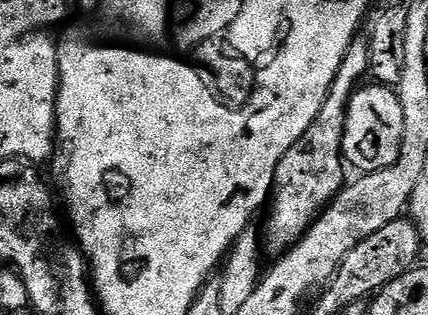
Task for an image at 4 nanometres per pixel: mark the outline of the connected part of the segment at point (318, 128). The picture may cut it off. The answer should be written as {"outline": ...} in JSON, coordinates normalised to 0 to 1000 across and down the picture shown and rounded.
{"outline":[[[850,121],[825,127],[818,159],[808,159],[808,184],[799,184],[799,210],[790,210],[790,235],[771,273],[771,298],[762,298],[762,324],[752,324],[752,349],[743,349],[743,375],[724,387],[724,413],[668,476],[659,514],[650,514],[645,575],[636,581],[631,657],[624,663],[626,702],[617,711],[612,762],[643,806],[661,806],[694,775],[720,740],[736,708],[743,679],[776,644],[808,581],[804,533],[804,416],[808,413],[808,362],[822,302],[843,276],[850,238],[860,229],[860,200],[874,187],[862,152],[862,130]]]}

